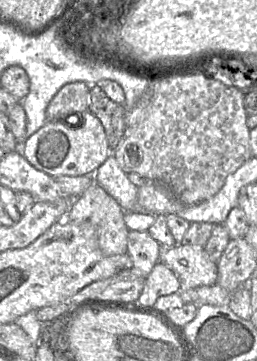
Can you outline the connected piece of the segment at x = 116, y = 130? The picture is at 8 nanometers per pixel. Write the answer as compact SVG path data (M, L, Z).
M94 85L90 89L88 109L101 121L109 148L113 151L125 135L124 106L111 100L100 86Z

